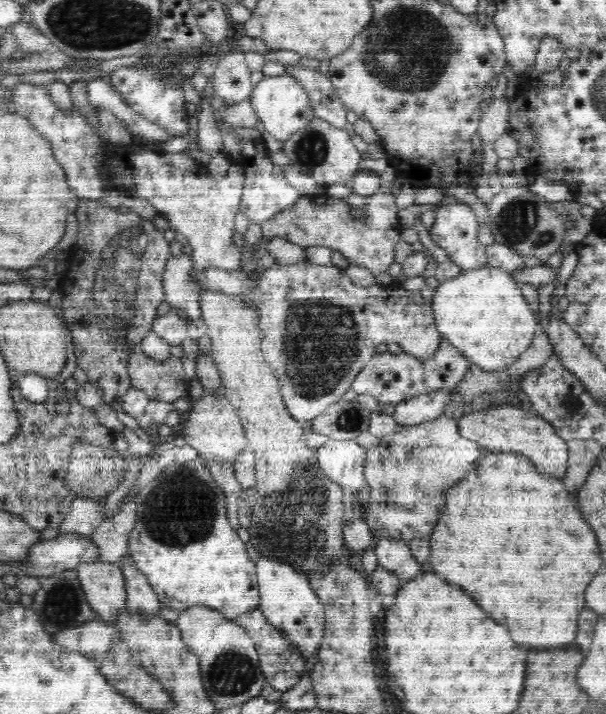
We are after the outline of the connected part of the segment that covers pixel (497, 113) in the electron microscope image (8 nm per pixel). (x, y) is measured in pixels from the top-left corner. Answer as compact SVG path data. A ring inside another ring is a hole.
M507 96L503 99L493 98L490 102L488 110L482 114L479 124L478 136L484 144L495 144L496 139L506 133L506 126L508 124L508 114L510 110L510 103L513 96Z

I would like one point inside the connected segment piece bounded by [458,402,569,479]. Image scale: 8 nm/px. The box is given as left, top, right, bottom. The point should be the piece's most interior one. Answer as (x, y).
(502, 427)

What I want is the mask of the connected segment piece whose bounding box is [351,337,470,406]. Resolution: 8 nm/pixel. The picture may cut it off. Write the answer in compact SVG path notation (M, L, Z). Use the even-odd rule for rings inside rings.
M442 337L436 352L425 361L418 360L404 351L399 354L372 353L368 364L356 375L351 389L358 395L370 394L381 404L396 406L420 394L456 388L464 379L469 365L470 361L452 346L450 341Z

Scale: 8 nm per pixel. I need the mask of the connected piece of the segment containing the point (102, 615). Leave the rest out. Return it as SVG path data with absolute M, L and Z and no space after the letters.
M84 562L75 568L79 583L92 610L102 623L114 625L126 608L127 592L118 562Z

